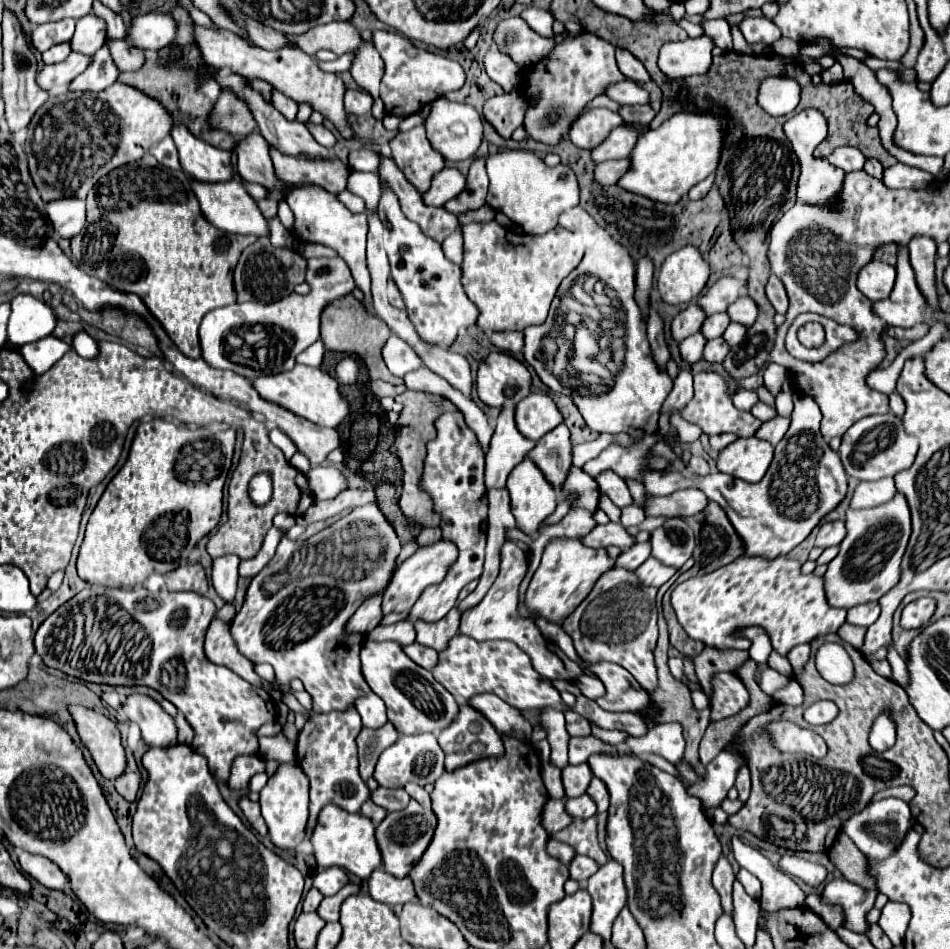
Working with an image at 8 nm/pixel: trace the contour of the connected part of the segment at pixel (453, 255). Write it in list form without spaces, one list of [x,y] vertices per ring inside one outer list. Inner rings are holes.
[[[458,227],[452,235],[442,241],[442,251],[452,263],[462,263],[462,227]]]

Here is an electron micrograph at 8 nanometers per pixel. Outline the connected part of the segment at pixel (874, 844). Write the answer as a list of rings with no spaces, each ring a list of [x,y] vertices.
[[[890,797],[890,799],[882,799],[882,801],[876,801],[876,803],[870,803],[866,809],[862,809],[856,815],[852,815],[850,821],[846,821],[846,825],[842,827],[842,831],[846,831],[846,835],[856,843],[856,847],[868,859],[884,861],[892,853],[896,853],[896,849],[902,845],[902,841],[906,839],[912,823],[914,821],[912,821],[908,803]]]

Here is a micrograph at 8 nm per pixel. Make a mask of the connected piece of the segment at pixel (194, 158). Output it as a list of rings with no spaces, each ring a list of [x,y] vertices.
[[[184,125],[172,129],[172,139],[180,153],[180,165],[190,179],[200,183],[224,183],[232,179],[234,165],[230,151],[198,141]]]

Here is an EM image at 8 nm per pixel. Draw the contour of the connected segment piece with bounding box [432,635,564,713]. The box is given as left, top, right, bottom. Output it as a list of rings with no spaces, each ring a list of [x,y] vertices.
[[[454,635],[448,647],[438,653],[438,663],[434,665],[432,675],[462,701],[468,701],[478,693],[494,693],[512,707],[528,713],[534,713],[542,707],[560,709],[564,705],[560,693],[550,685],[548,679],[534,673],[530,657],[512,641],[476,641],[468,635]]]

